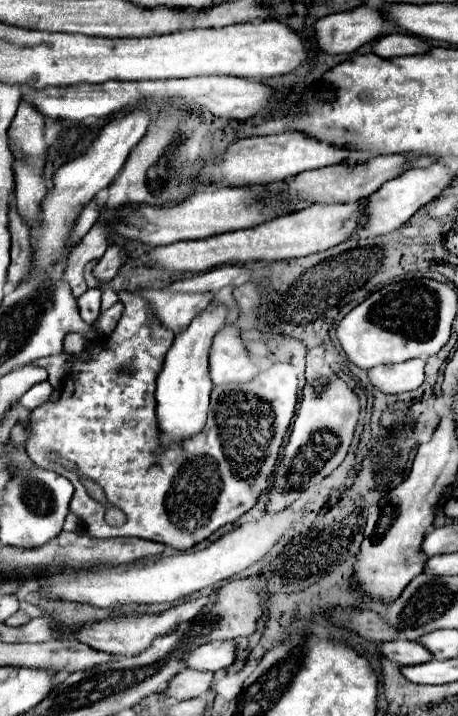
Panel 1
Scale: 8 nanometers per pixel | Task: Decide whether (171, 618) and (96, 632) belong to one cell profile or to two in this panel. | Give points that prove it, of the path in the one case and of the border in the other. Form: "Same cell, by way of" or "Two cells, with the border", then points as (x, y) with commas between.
Same cell, by way of (134, 632)

